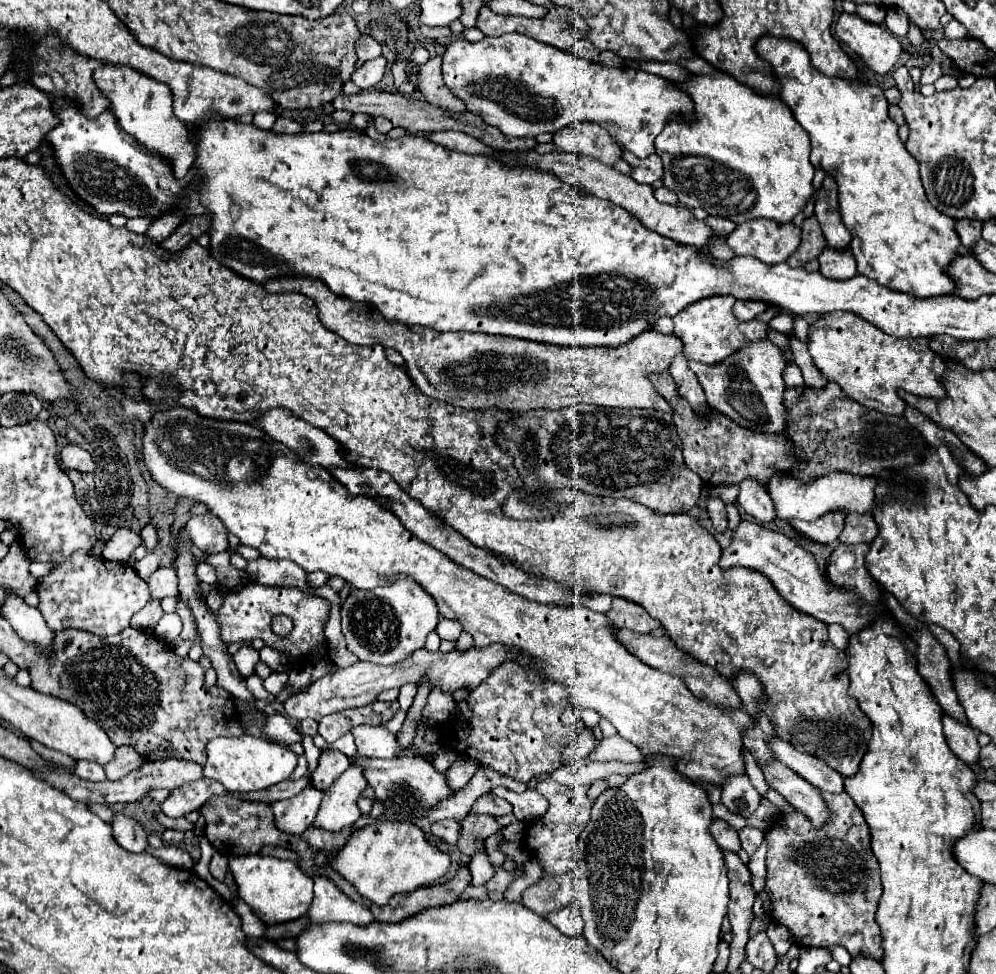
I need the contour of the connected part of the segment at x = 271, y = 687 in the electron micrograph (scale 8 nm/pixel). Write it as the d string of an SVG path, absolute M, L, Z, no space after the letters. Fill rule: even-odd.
M274 672L274 674L270 674L262 684L264 684L264 690L266 690L266 692L278 694L278 692L282 690L282 686L286 684L286 680L288 680L288 676L286 676L284 672Z

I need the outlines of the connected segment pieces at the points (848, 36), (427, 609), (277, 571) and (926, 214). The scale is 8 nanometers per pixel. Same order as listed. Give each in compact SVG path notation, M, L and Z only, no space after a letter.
M842 12L836 22L836 36L850 46L876 74L888 74L902 54L898 38L884 26L864 22L856 14Z
M398 578L398 582L394 582L392 586L380 586L374 590L352 590L340 612L342 612L342 634L346 636L348 650L354 652L360 660L384 666L398 664L412 652L420 650L426 642L426 636L436 628L440 620L434 600L416 582L410 582L410 578Z
M256 558L246 566L246 574L250 580L264 586L298 586L308 588L306 572L300 566L294 566L290 560L268 560Z
M766 34L758 38L754 50L764 62L772 66L774 78L778 80L778 96L792 110L796 122L810 134L812 166L822 168L838 184L840 216L844 226L852 234L850 250L854 246L858 274L872 278L890 290L914 294L918 298L944 296L954 292L954 284L944 274L950 258L954 258L958 248L954 220L930 206L920 182L918 162L914 162L914 158L910 158L910 154L904 150L904 142L898 138L898 124L888 116L884 90L878 86L860 84L856 80L830 78L822 74L810 64L804 46L790 38L776 38Z

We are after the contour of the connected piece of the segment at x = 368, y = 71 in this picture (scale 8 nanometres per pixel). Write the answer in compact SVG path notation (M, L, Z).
M380 56L380 58L374 58L370 62L366 62L362 68L358 68L354 74L352 74L352 82L366 90L366 88L372 88L374 84L380 82L382 74L384 74L384 68L386 68L386 58Z

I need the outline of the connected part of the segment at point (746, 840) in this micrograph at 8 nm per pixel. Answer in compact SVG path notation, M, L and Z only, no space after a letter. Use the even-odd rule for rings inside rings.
M744 826L738 830L738 836L740 836L740 842L742 842L742 848L748 852L748 854L754 854L756 848L762 844L764 840L764 832L758 830L758 828L752 828L752 826Z

